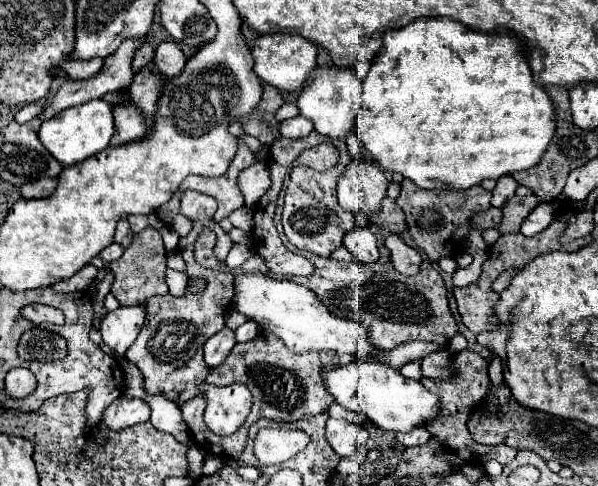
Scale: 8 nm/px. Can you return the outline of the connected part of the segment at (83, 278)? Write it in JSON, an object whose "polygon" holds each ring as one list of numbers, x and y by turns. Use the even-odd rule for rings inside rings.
{"polygon":[[87,264,85,268,81,268,81,272,75,272,71,278,63,278,63,280,55,282,55,284,51,286,51,290,59,292,59,294,69,294,69,292,87,290,95,276,97,276,97,268,95,268,93,264]]}

